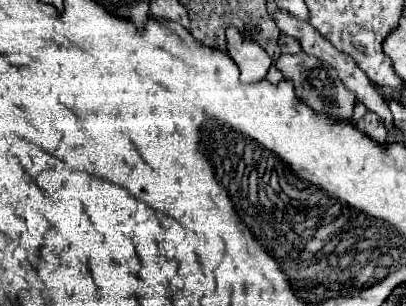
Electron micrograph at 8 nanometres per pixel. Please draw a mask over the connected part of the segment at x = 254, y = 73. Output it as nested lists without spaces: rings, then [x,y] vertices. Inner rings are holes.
[[[228,27],[226,41],[228,41],[228,55],[240,67],[240,73],[242,73],[240,79],[244,83],[262,81],[272,65],[272,59],[268,59],[268,53],[260,49],[256,43],[244,39],[240,31],[236,31],[234,27]]]

